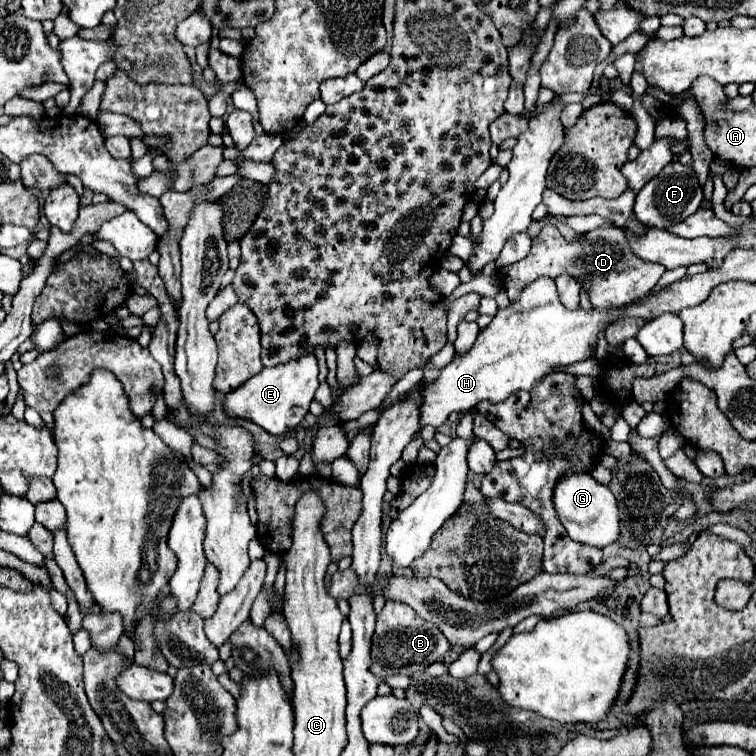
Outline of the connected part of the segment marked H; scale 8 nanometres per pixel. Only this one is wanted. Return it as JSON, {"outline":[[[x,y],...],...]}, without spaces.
{"outline":[[[543,277],[533,281],[521,293],[517,303],[497,311],[489,327],[479,333],[469,353],[455,357],[445,369],[441,369],[437,381],[427,383],[421,389],[421,425],[441,427],[455,411],[467,413],[483,399],[493,403],[505,401],[515,391],[531,389],[545,375],[553,373],[557,365],[571,365],[591,357],[591,347],[607,325],[609,313],[599,313],[597,309],[591,309],[589,313],[583,309],[565,309],[559,301],[553,279]]]}

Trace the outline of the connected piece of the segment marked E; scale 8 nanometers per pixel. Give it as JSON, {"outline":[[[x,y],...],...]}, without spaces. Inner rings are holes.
{"outline":[[[307,355],[301,357],[299,361],[289,361],[275,367],[265,367],[261,373],[257,373],[247,383],[243,383],[241,387],[233,389],[223,397],[223,411],[227,417],[249,419],[255,425],[269,431],[271,435],[279,437],[289,429],[297,427],[309,413],[309,405],[319,387],[317,375],[319,375],[319,365],[315,355]]]}

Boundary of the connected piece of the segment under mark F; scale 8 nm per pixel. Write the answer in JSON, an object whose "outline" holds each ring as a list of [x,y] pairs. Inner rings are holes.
{"outline":[[[671,161],[665,165],[665,169],[653,177],[639,193],[635,199],[635,215],[637,219],[647,225],[647,227],[657,227],[657,229],[667,229],[689,215],[693,215],[703,201],[701,185],[697,183],[697,175],[693,169],[681,165],[679,161]]]}

